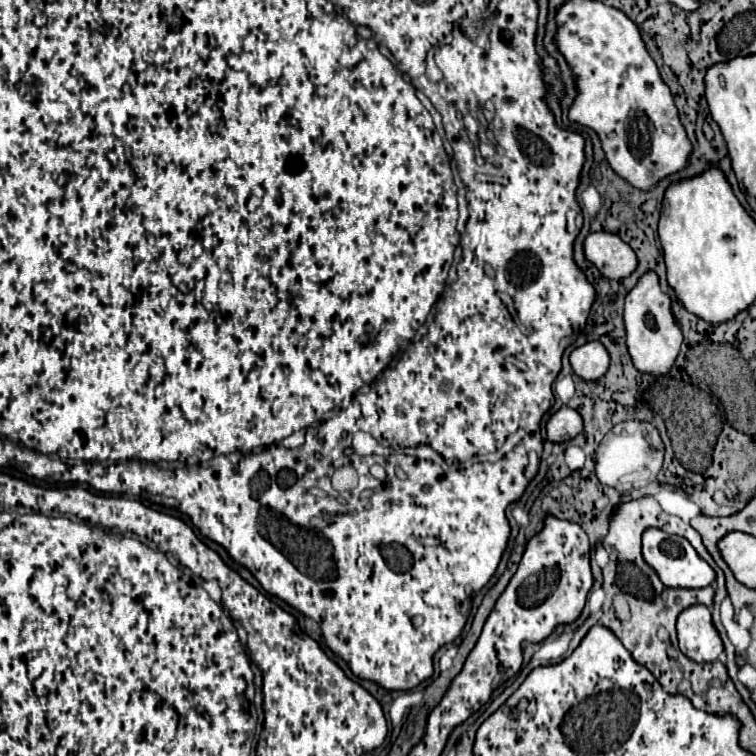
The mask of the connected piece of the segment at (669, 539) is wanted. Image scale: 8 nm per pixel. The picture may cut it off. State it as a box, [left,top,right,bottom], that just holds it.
[643,527,717,589]

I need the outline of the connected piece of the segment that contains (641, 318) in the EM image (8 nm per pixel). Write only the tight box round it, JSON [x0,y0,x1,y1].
[625,273,683,377]

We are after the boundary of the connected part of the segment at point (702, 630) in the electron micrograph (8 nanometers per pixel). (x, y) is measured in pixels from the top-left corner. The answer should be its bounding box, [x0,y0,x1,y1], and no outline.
[677,605,723,663]

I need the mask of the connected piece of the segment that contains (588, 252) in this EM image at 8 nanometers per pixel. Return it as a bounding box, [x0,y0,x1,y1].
[585,233,637,279]

